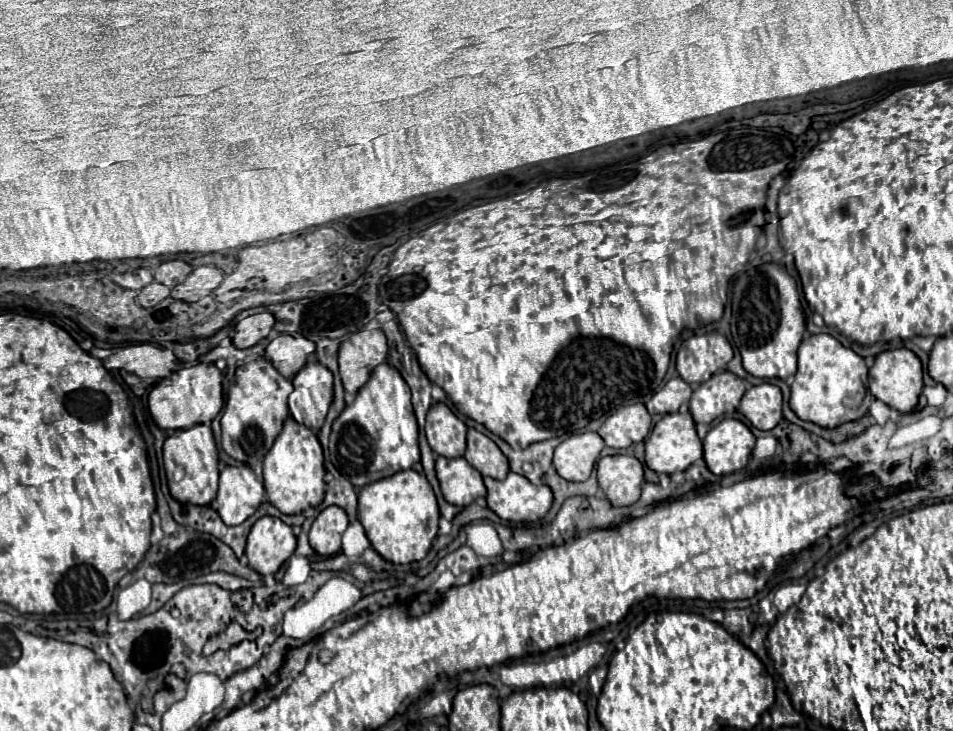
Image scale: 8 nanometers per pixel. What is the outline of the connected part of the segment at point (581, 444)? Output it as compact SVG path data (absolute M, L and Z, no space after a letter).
M595 431L571 435L557 445L553 465L567 481L587 481L603 447L605 443Z

